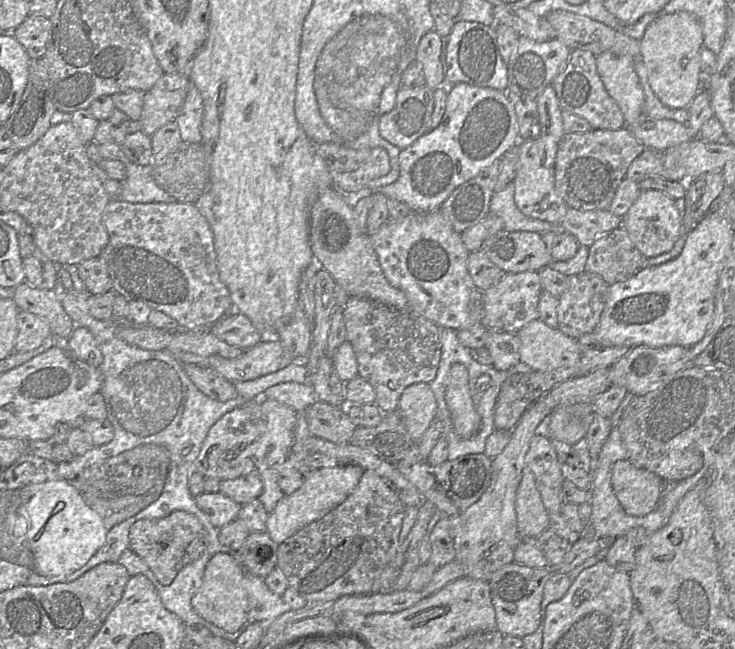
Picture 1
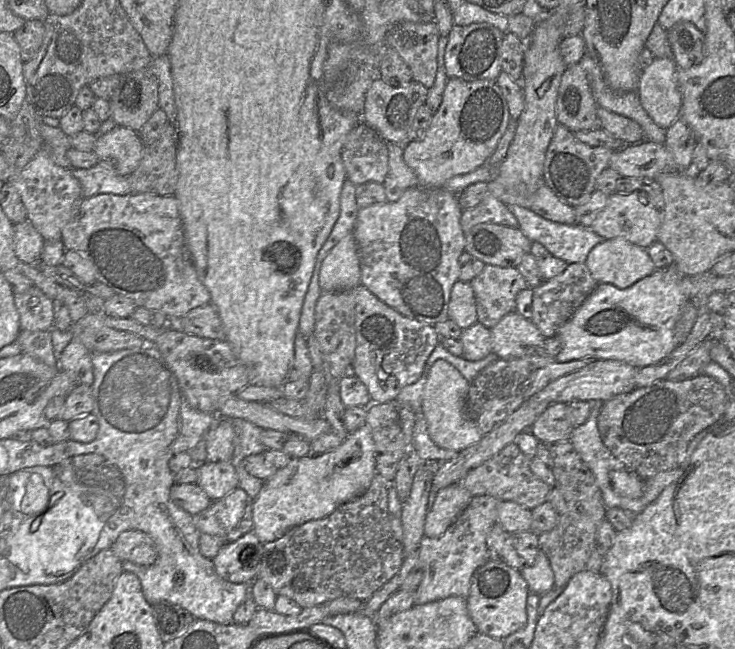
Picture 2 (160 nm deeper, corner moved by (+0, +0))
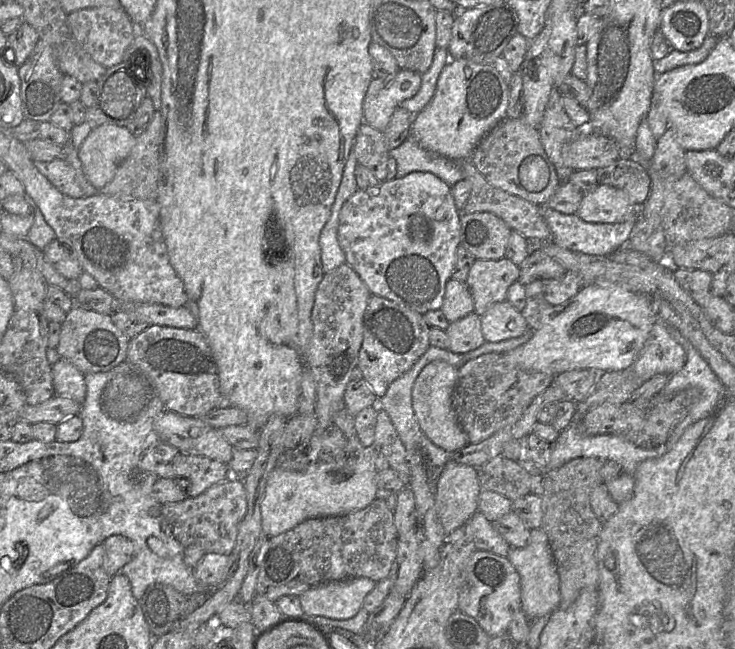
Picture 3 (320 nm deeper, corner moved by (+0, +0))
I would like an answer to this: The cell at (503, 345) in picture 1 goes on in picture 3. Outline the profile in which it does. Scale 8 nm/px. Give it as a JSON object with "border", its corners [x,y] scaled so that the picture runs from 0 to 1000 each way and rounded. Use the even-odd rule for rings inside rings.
{"border":[[[646,479],[612,496],[605,512],[611,521],[608,538],[620,545],[634,545],[660,527],[653,487]]]}

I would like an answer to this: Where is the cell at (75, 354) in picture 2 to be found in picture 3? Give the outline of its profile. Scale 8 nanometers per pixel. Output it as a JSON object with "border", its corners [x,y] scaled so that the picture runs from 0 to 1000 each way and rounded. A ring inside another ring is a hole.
{"border":[[[82,552],[71,562],[75,609],[94,612],[107,622],[117,613],[116,578],[93,555]]]}

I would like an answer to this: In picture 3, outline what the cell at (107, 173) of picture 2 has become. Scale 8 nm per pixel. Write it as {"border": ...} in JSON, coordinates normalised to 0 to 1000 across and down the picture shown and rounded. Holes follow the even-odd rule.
{"border":[[[75,245],[68,250],[46,248],[45,251],[48,259],[84,299],[98,305],[114,304],[101,260],[87,245]]]}

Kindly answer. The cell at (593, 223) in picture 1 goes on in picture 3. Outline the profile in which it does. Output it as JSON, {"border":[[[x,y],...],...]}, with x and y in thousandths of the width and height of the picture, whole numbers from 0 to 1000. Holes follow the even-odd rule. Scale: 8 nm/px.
{"border":[[[709,179],[699,183],[688,180],[672,194],[652,217],[639,245],[664,282],[732,317],[741,317],[763,282],[754,254],[736,222],[732,199],[718,193]]]}

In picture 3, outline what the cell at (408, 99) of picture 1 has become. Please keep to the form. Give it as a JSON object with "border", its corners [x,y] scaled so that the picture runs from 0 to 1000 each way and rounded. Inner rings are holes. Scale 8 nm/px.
{"border":[[[552,106],[529,123],[507,120],[494,156],[495,190],[521,203],[537,168],[570,140],[573,126],[573,114]]]}

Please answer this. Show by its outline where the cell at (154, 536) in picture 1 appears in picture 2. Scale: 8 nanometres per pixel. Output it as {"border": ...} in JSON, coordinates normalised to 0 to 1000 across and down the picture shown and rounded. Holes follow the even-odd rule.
{"border":[[[195,818],[166,820],[151,840],[150,847],[166,864],[193,872],[207,871],[214,860],[214,844],[208,831]]]}

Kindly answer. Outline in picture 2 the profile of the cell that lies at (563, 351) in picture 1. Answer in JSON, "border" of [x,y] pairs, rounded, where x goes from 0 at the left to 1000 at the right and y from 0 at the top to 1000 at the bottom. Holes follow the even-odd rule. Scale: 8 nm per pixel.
{"border":[[[702,478],[668,505],[671,542],[682,553],[712,550],[727,542],[743,522],[731,502]]]}

